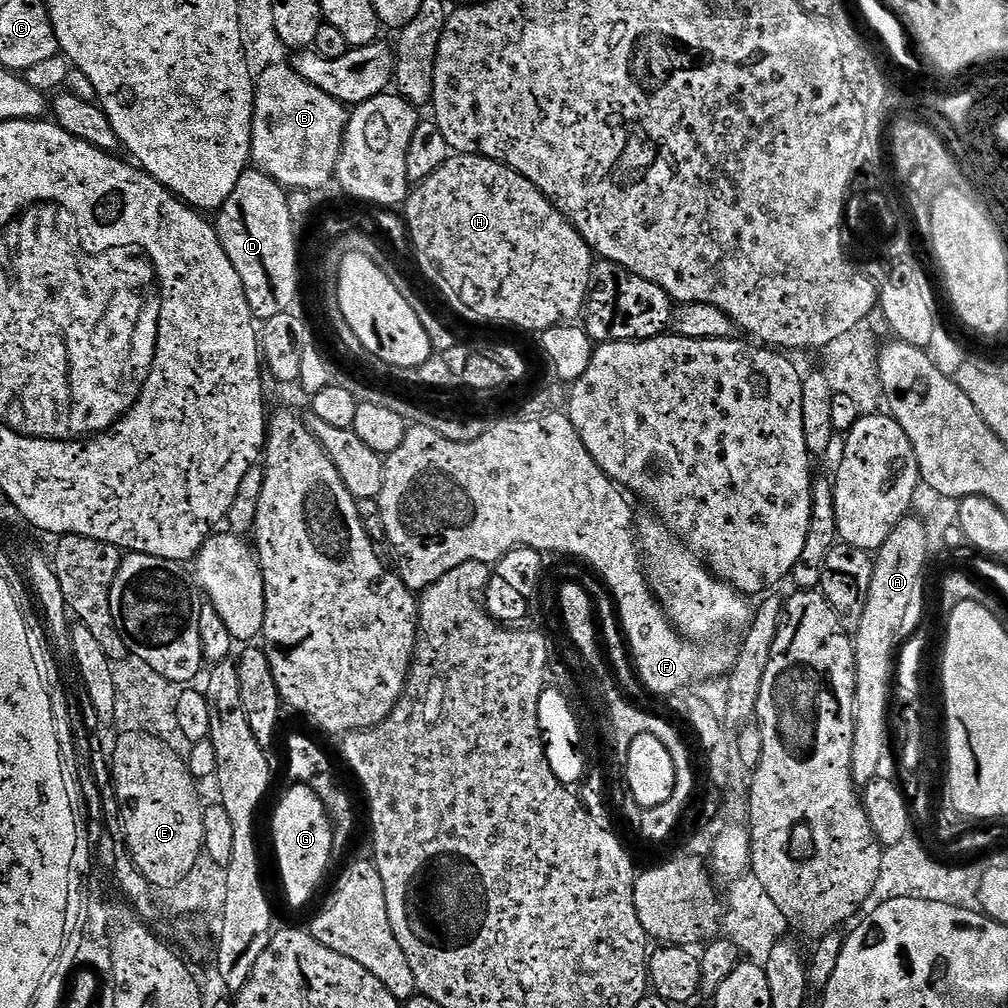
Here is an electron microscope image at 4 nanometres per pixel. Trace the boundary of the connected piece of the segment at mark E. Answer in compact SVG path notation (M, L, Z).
M131 730L119 733L117 743L119 752L116 752L116 784L120 784L120 804L124 804L124 820L128 820L128 828L126 829L126 842L129 844L130 854L133 856L138 871L141 872L154 886L174 887L182 882L190 870L194 868L194 864L199 859L201 853L204 852L204 831L202 830L202 818L204 817L204 807L200 804L198 798L198 790L196 789L197 780L192 776L188 768L187 759L182 755L179 756L170 745L164 740L159 740L156 736L151 736L148 730Z

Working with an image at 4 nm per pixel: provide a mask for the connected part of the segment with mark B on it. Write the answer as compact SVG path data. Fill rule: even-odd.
M287 63L270 66L255 77L251 163L286 190L314 190L333 180L343 148L349 109L318 86L310 86Z

